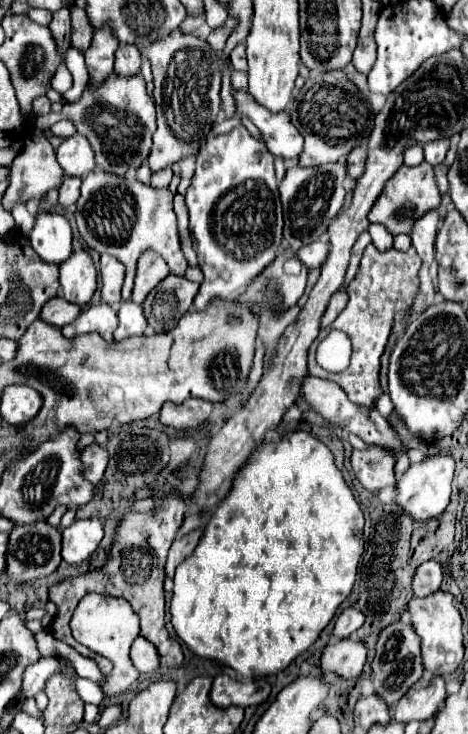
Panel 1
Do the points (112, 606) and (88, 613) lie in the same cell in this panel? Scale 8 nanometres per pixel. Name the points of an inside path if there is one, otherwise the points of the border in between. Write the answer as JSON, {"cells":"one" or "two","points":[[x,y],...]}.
{"cells":"one","points":[[102,613]]}

